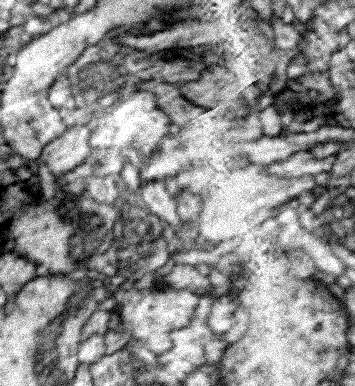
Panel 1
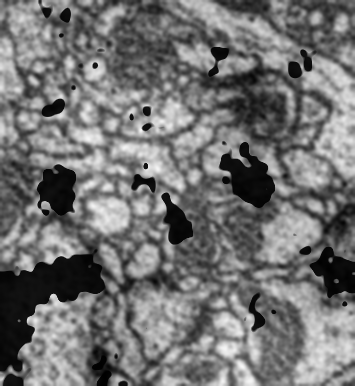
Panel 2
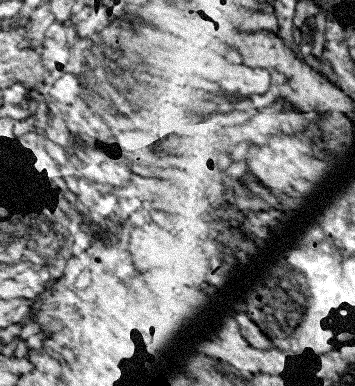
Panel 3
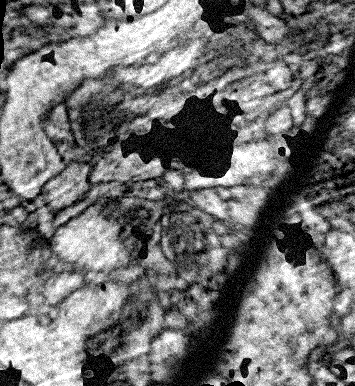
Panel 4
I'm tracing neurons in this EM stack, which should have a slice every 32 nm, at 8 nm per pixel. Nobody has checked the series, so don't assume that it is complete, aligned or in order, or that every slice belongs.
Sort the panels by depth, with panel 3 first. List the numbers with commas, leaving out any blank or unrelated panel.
3, 2, 4, 1

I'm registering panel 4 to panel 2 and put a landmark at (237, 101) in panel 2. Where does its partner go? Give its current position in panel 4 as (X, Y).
(127, 111)

